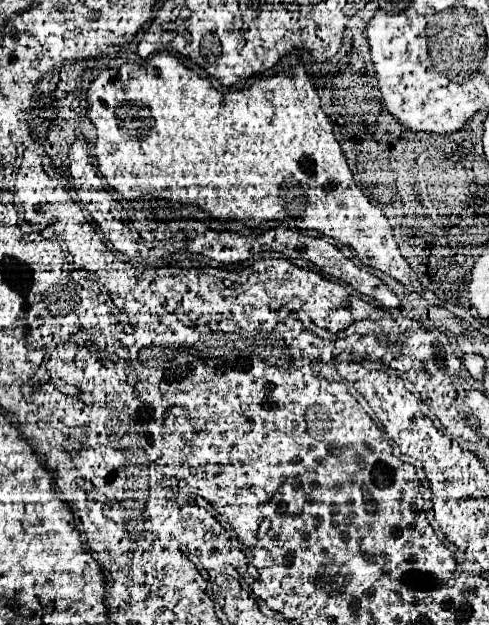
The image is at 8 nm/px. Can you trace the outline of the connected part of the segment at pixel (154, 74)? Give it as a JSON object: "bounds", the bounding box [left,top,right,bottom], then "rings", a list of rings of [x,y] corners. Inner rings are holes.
{"bounds":[88,52,420,292],"rings":[[[158,52],[142,64],[124,62],[118,68],[102,70],[90,82],[88,98],[90,110],[94,110],[100,173],[109,187],[118,188],[124,198],[166,198],[180,204],[196,204],[204,208],[210,218],[238,220],[248,228],[256,228],[266,220],[289,220],[292,229],[318,230],[354,248],[362,264],[390,274],[408,286],[410,292],[420,292],[416,272],[404,264],[404,256],[400,256],[400,248],[396,248],[396,240],[392,240],[388,216],[380,212],[376,204],[368,204],[368,196],[360,192],[302,62],[288,72],[258,78],[250,88],[230,92],[214,88],[208,78],[186,68],[174,54]]]}

